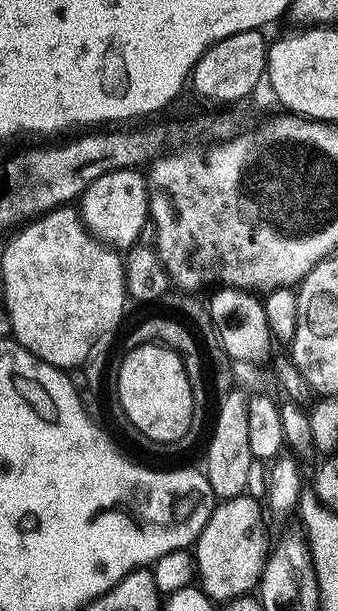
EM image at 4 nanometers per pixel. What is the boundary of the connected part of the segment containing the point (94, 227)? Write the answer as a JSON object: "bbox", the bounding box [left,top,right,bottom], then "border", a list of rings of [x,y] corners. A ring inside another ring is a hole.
{"bbox":[80,168,150,251],"border":[[[137,168],[117,169],[100,175],[82,193],[80,218],[87,233],[95,241],[115,250],[125,251],[139,244],[142,228],[147,228],[150,216],[150,198],[145,176]]]}

